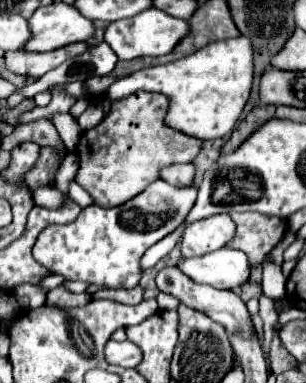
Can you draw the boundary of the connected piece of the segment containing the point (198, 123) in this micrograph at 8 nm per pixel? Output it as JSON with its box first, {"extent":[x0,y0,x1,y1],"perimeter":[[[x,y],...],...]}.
{"extent":[107,37,253,141],"perimeter":[[[235,37],[225,41],[215,41],[199,51],[177,59],[175,63],[149,67],[135,71],[131,77],[123,77],[111,85],[107,97],[119,101],[137,91],[159,91],[169,99],[169,109],[165,125],[201,141],[225,137],[233,131],[243,107],[249,99],[253,83],[253,53],[251,41],[247,37]]]}

